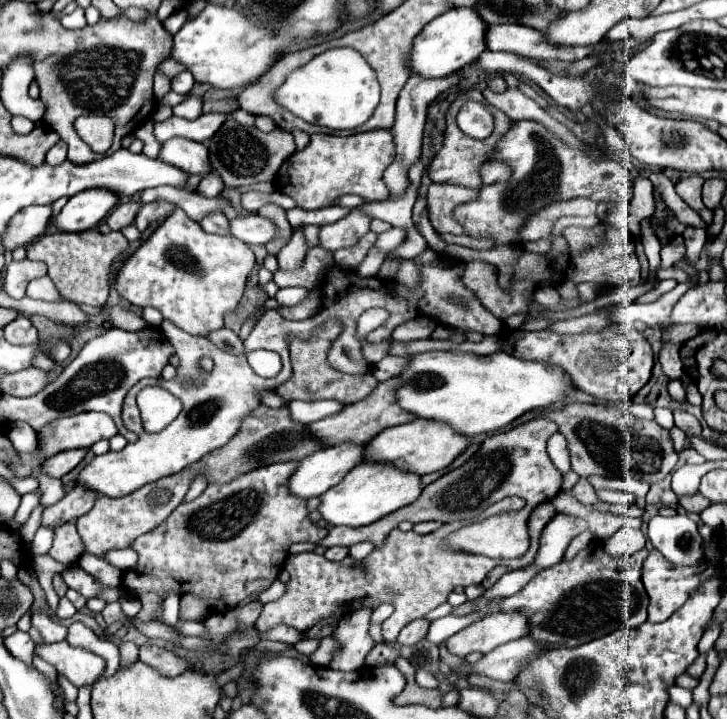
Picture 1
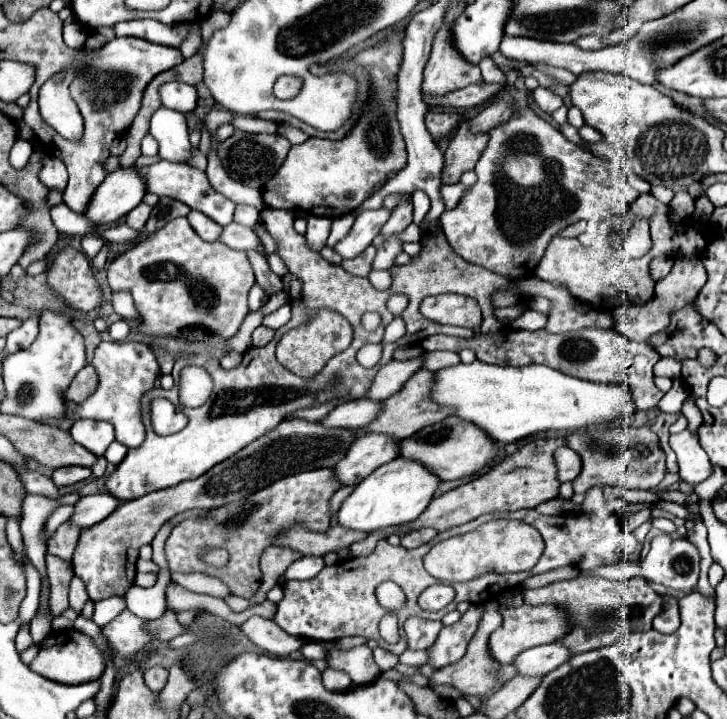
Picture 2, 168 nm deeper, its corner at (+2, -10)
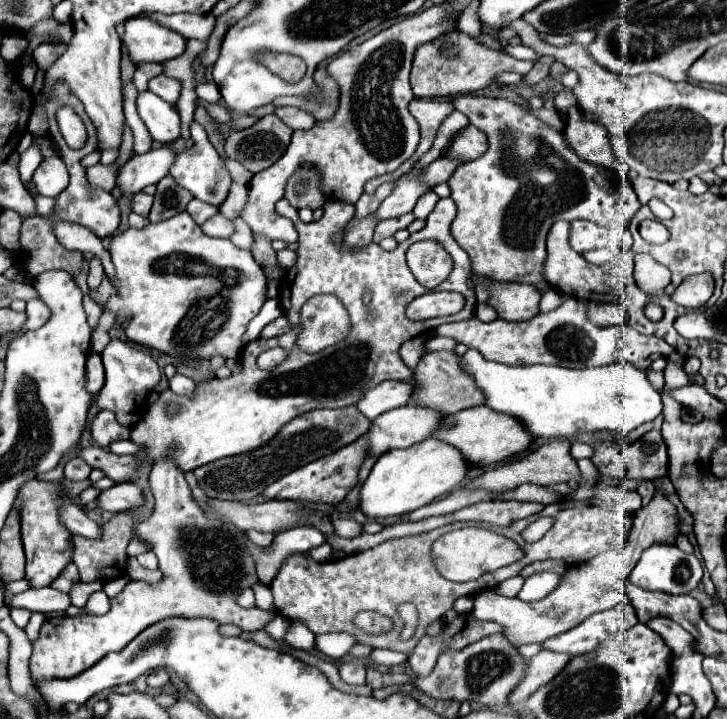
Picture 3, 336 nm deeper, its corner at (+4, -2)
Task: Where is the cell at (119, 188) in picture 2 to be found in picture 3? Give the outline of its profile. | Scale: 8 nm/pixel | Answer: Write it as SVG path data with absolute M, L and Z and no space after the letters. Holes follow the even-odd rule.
M159 146L141 156L133 156L117 174L117 186L123 194L137 194L149 184L157 184L169 174L177 152L169 146Z

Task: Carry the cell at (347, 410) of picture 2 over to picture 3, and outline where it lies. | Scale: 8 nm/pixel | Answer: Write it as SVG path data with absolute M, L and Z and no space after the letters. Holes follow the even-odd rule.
M385 380L379 386L371 388L357 408L369 418L375 420L385 410L393 410L409 404L413 398L413 380Z

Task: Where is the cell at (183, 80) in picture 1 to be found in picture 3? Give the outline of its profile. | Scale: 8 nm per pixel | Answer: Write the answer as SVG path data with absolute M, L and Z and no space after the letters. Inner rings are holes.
M165 74L155 76L153 80L149 80L149 88L153 94L157 94L159 98L163 98L169 104L175 104L179 100L179 92L181 92L181 84L173 78L167 78Z

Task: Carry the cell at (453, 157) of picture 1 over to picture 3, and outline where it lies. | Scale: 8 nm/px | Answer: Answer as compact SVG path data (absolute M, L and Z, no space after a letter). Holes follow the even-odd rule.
M469 124L465 130L461 130L455 136L455 140L451 142L451 146L447 150L447 156L461 158L465 162L465 160L475 160L477 156L483 156L487 152L487 148L489 148L487 136L479 128L473 128Z

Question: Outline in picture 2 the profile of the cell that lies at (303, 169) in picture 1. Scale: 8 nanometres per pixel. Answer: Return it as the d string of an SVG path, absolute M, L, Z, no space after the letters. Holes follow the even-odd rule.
M399 36L383 42L379 48L369 48L355 56L355 60L373 76L375 100L371 100L357 126L343 140L329 142L309 138L307 142L293 146L283 166L263 188L265 206L297 206L295 210L335 220L335 216L343 216L361 206L375 188L381 188L387 182L391 172L403 170L403 164L407 164L407 152L395 118L395 76L399 72L401 58L403 44Z

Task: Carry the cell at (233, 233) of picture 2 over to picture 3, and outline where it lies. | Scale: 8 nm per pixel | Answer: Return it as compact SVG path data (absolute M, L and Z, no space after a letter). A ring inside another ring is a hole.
M215 214L215 216L211 216L209 220L205 220L205 224L201 226L201 230L203 230L207 236L229 238L229 236L233 234L233 222L227 220L227 218L221 216L221 214Z

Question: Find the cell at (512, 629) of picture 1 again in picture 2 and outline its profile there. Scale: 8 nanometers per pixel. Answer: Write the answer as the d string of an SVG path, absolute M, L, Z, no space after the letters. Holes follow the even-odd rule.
M523 604L519 608L500 607L499 611L503 616L503 626L495 630L489 638L489 654L499 664L511 664L519 652L533 646L541 646L541 644L551 644L569 632L567 616L563 616L559 608L549 604L541 604L541 606Z

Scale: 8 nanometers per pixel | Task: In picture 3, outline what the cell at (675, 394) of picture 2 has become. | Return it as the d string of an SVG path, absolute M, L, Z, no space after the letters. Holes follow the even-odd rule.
M467 350L463 356L463 366L473 378L477 380L479 388L485 392L487 406L505 412L513 418L521 418L525 422L527 430L533 436L543 436L543 438L575 438L587 432L619 432L619 434L629 434L631 430L637 430L639 426L655 420L663 412L663 402L661 394L653 388L653 384L647 380L647 372L641 368L635 368L629 362L617 362L617 364L607 364L599 368L581 368L581 370L571 370L571 368L561 368L561 366L505 366L499 362L487 362L477 350Z

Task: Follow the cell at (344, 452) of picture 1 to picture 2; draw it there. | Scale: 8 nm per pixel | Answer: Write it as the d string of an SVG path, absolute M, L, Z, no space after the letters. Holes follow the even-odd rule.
M365 434L357 438L345 452L343 460L333 466L335 480L341 486L359 484L381 464L387 464L397 458L397 446L397 440L387 438L383 434Z

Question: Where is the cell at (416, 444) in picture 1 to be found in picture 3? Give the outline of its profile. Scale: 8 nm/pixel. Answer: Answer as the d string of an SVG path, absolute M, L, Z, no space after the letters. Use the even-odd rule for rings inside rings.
M475 406L445 416L445 420L441 420L437 428L437 434L433 434L433 438L457 446L463 452L463 456L469 458L467 462L471 462L473 466L489 466L489 464L503 462L505 458L511 458L527 450L533 440L525 432L525 426L519 420L513 420L513 416L501 416L501 412L493 412L487 406Z

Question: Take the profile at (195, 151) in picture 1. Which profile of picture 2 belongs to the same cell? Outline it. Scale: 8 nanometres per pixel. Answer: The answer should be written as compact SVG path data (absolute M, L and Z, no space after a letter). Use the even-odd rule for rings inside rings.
M161 106L151 118L149 134L159 142L161 160L187 162L191 158L193 146L189 144L187 136L185 114Z

